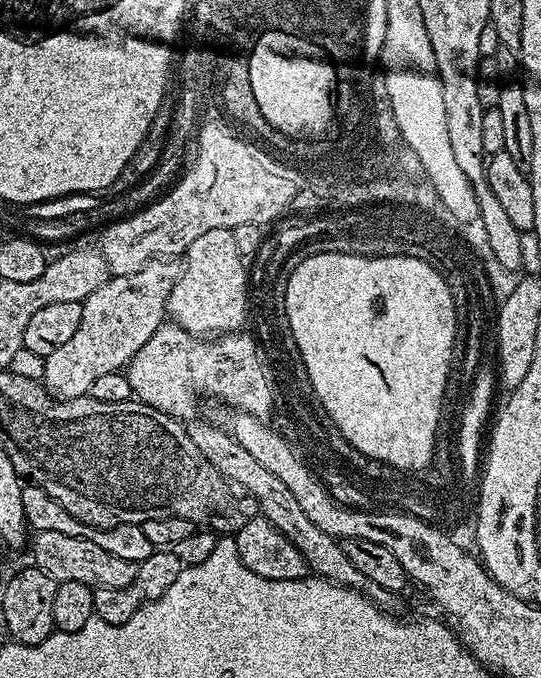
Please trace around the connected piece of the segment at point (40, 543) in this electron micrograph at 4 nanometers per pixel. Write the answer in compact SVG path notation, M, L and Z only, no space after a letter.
M58 530L35 533L30 540L31 548L31 563L58 582L82 582L91 589L106 586L121 588L130 586L130 582L134 582L136 577L138 565L134 562L126 562L126 558L117 558L115 554L102 550L102 546L97 546L95 542L86 542L86 538L70 538L70 534L58 534Z

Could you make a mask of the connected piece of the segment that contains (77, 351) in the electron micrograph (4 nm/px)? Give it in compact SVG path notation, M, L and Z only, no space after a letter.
M161 258L159 260L153 260L151 264L148 264L141 270L141 272L135 272L134 274L126 274L125 276L112 276L106 281L98 290L94 290L94 294L90 294L82 302L82 323L78 325L78 331L70 337L69 340L62 346L58 346L58 350L54 350L54 354L44 357L44 379L42 381L45 388L48 389L50 395L57 400L73 400L79 396L89 395L94 386L94 382L98 382L98 378L102 378L102 374L110 374L111 372L121 371L131 360L134 358L134 354L138 354L138 350L142 350L142 346L146 346L146 342L150 342L150 338L153 334L160 329L160 325L165 323L166 313L168 310L168 299L170 294L174 290L176 285L176 279L180 276L180 268L177 267L171 259Z

